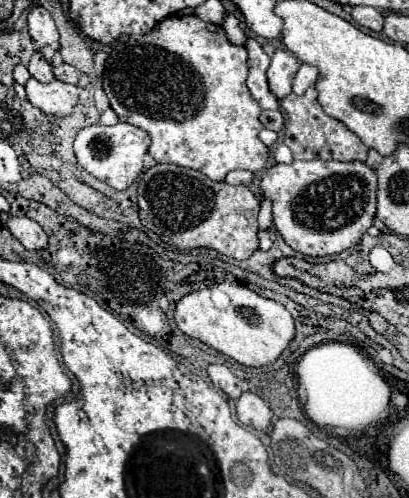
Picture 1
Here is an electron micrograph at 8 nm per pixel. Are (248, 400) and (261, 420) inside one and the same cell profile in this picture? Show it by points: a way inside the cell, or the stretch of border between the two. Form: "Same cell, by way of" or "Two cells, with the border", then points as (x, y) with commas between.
Same cell, by way of (250, 411)

